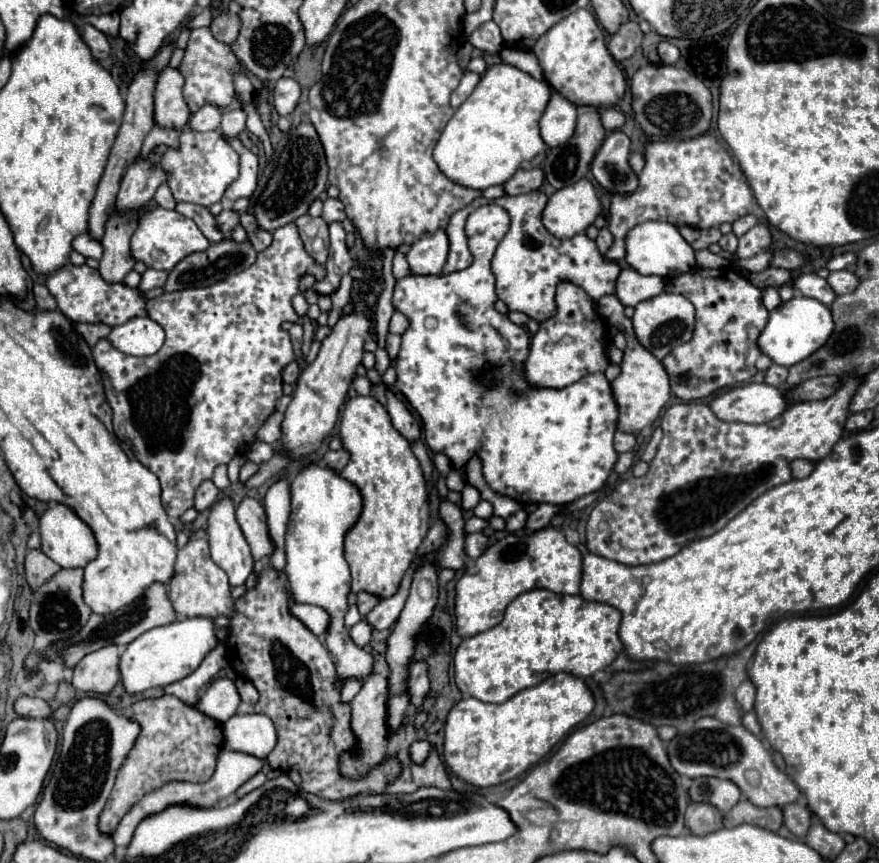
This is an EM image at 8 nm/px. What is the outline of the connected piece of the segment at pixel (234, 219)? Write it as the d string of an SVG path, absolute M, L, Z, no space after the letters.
M222 209L222 213L216 217L218 227L224 231L224 235L230 235L234 227L240 225L240 213L234 209Z

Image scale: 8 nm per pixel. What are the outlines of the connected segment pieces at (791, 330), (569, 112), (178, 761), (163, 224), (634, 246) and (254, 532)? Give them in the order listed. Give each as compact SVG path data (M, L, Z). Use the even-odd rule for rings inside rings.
M794 297L770 313L766 327L758 337L758 345L762 353L766 353L774 363L792 367L798 361L812 355L814 351L818 351L828 341L832 331L834 331L832 311L824 303L814 301L810 297Z
M560 93L552 95L542 119L540 119L540 133L548 147L564 145L576 127L576 107L574 103L566 101Z
M162 695L158 699L144 699L134 703L132 719L136 719L142 727L134 749L128 753L122 763L116 785L108 803L100 815L100 831L104 835L112 835L118 827L120 819L134 807L146 793L160 789L170 781L190 781L204 783L214 775L216 759L224 743L222 725L198 709L182 703L174 695Z
M154 207L142 215L130 247L132 247L132 255L138 261L144 261L148 267L170 271L186 255L196 253L196 251L206 251L210 247L210 243L204 237L204 233L198 229L198 225L194 221L190 221L188 217L182 217L178 211Z
M646 221L636 225L626 235L626 261L642 275L658 275L658 277L678 277L696 267L694 249L680 235L680 231L672 223L664 221Z
M244 497L244 501L236 507L236 519L240 523L240 529L250 545L250 549L252 549L254 561L270 557L276 547L268 533L264 507L256 499Z

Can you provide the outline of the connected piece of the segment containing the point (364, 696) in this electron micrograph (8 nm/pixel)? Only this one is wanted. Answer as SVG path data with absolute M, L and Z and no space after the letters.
M376 673L368 675L362 683L360 693L352 699L352 733L356 739L356 745L352 751L344 751L340 755L340 773L346 779L362 779L380 765L386 745L388 745L388 727L386 727L386 697L388 697L388 683L386 677L380 677Z

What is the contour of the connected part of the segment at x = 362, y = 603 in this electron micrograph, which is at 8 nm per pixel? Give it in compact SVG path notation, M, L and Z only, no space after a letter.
M358 593L358 601L356 601L356 605L358 605L360 615L366 617L366 613L370 613L370 609L372 609L378 601L380 601L380 599L374 597L374 595L370 595L370 593Z

